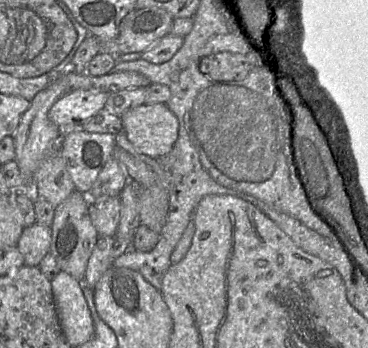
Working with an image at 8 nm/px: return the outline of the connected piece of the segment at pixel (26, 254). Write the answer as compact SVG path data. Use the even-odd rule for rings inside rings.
M35 222L25 227L17 244L24 258L24 265L39 266L45 255L50 252L51 238L50 226Z

